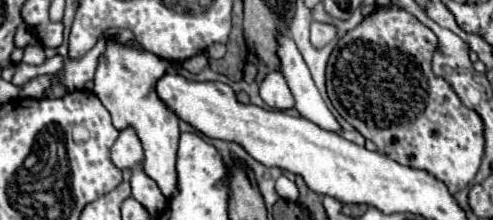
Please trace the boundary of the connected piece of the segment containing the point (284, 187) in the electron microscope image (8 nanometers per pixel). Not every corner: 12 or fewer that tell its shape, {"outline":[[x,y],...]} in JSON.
{"outline":[[280,175],[276,191],[282,199],[296,201],[298,189],[294,181]]}

